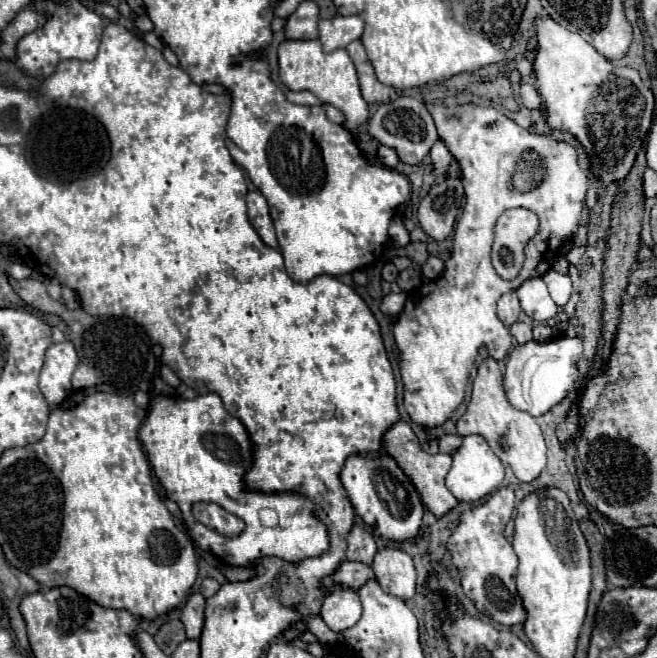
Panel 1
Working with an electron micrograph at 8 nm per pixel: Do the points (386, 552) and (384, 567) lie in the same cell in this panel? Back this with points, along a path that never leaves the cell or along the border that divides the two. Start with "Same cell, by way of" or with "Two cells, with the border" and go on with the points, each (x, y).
Same cell, by way of (384, 560)

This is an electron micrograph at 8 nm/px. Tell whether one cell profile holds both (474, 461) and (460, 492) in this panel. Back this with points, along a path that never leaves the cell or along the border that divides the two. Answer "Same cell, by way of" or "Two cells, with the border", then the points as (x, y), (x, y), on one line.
Same cell, by way of (473, 486)

